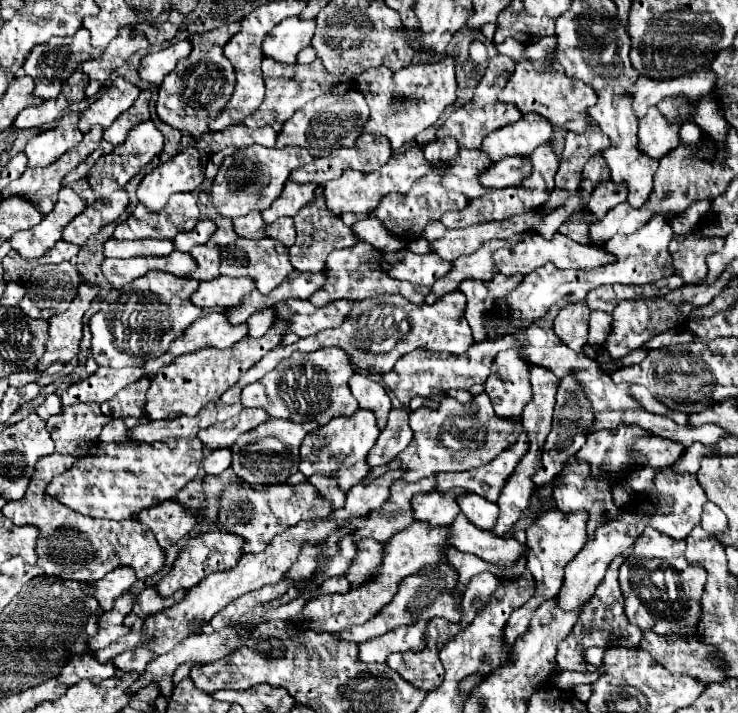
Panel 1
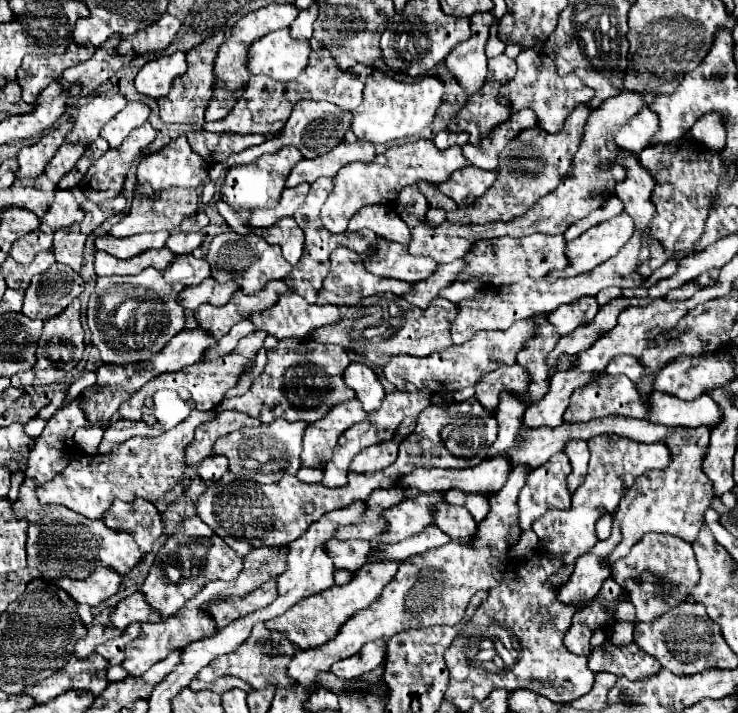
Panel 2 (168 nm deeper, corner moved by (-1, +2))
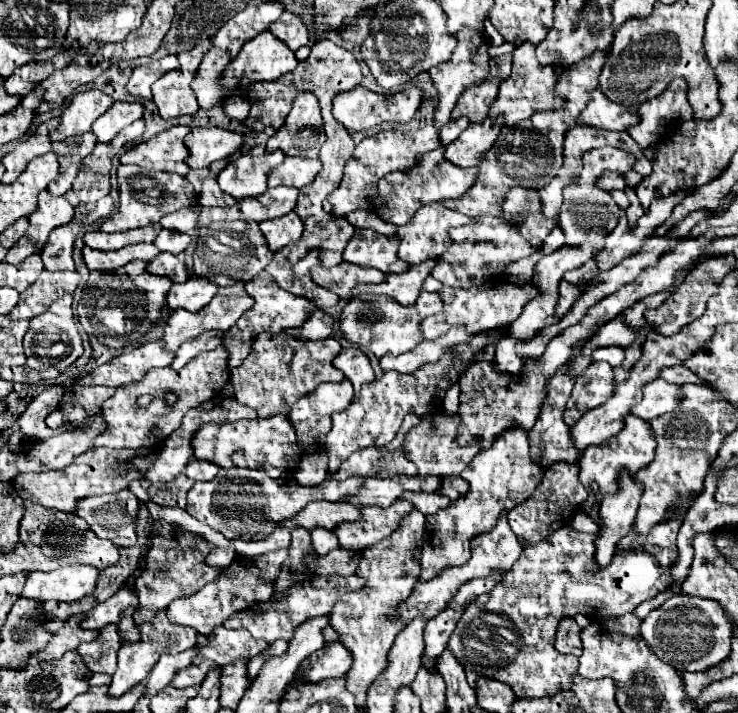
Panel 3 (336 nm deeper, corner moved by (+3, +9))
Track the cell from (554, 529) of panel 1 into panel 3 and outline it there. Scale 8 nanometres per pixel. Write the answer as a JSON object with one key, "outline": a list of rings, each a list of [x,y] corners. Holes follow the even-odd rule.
{"outline":[[[628,415],[624,419],[624,429],[610,437],[610,441],[602,441],[602,445],[590,445],[590,449],[584,451],[582,459],[578,461],[580,465],[580,481],[588,491],[588,499],[584,505],[578,505],[578,509],[592,509],[596,505],[596,493],[590,489],[592,483],[598,485],[598,493],[608,497],[610,493],[618,493],[618,477],[620,469],[626,469],[630,475],[636,475],[638,469],[646,467],[654,459],[654,433],[650,433],[648,421],[642,421],[640,417]]]}

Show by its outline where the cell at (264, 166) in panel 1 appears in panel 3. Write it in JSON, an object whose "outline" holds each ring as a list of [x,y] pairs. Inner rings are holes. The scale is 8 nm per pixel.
{"outline":[[[252,149],[232,163],[228,163],[218,173],[218,185],[224,193],[232,195],[234,199],[244,197],[258,197],[268,189],[268,175],[270,171],[284,161],[284,153],[268,153],[266,149]]]}

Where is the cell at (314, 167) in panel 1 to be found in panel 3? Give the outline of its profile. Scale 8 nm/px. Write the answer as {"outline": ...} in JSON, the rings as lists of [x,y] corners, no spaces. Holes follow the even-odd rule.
{"outline":[[[286,157],[282,165],[274,167],[270,177],[268,177],[268,185],[276,187],[276,185],[288,185],[288,187],[302,187],[306,183],[310,183],[316,175],[318,169],[322,167],[322,163],[318,159],[302,159],[302,157]]]}

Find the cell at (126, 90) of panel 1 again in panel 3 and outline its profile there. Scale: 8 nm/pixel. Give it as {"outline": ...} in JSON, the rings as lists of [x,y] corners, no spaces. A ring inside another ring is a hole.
{"outline":[[[90,89],[84,93],[78,93],[70,105],[62,111],[60,125],[50,133],[52,141],[64,141],[66,137],[80,135],[92,129],[92,121],[96,121],[106,109],[114,103],[110,95],[106,95],[100,89]]]}

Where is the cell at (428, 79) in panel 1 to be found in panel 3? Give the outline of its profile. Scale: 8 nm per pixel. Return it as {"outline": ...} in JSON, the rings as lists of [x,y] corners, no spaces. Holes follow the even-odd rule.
{"outline":[[[354,87],[352,91],[344,91],[340,95],[336,95],[334,99],[334,119],[342,121],[342,125],[350,131],[364,131],[370,129],[374,125],[380,123],[410,123],[412,117],[416,115],[416,111],[420,109],[424,101],[424,93],[418,87],[408,87],[394,95],[382,95],[382,93],[374,93],[368,91],[366,87]]]}

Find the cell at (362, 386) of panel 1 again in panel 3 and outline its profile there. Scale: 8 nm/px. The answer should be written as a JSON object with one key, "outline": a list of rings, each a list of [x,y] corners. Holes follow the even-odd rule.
{"outline":[[[344,347],[340,355],[334,359],[334,367],[340,369],[352,381],[356,395],[364,383],[374,381],[374,371],[370,367],[370,361],[358,347]]]}

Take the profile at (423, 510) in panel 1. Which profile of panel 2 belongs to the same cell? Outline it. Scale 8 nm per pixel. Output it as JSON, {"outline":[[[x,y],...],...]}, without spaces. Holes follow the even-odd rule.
{"outline":[[[420,494],[382,512],[388,528],[372,540],[372,546],[402,542],[414,534],[420,534],[426,526],[432,524],[430,504],[436,502],[444,502],[444,494]]]}

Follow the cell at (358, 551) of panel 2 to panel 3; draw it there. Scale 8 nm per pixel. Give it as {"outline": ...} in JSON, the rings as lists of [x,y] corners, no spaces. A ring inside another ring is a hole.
{"outline":[[[314,529],[312,531],[312,541],[314,541],[314,549],[320,555],[326,555],[332,549],[340,547],[338,545],[338,537],[334,537],[334,531],[328,531],[328,529]]]}

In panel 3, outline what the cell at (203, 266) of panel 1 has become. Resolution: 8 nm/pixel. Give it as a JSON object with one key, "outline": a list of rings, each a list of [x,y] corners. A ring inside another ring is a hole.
{"outline":[[[158,253],[158,257],[148,263],[148,271],[154,275],[166,275],[176,283],[182,283],[190,277],[186,263],[172,253]]]}

